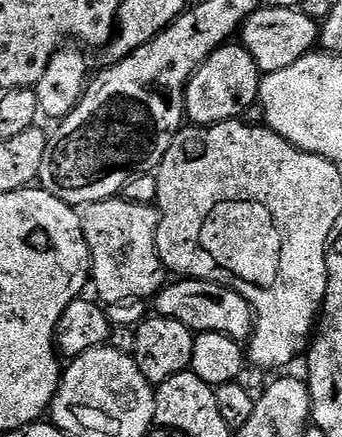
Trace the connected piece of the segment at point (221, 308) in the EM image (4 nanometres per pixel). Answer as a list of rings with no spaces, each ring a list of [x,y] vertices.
[[[196,278],[178,279],[165,284],[153,298],[155,312],[161,317],[178,319],[193,333],[226,334],[238,342],[249,340],[255,332],[255,314],[233,289]]]

